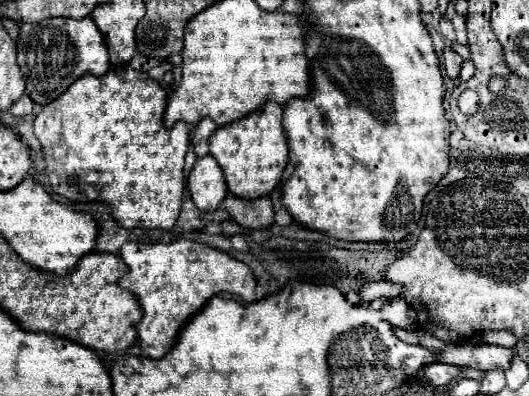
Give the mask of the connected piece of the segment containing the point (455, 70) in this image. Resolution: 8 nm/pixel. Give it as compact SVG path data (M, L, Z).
M447 48L447 50L443 52L443 64L445 64L445 70L447 70L449 78L455 80L455 78L459 76L459 70L461 70L463 58L461 58L457 52L453 52L451 48Z

